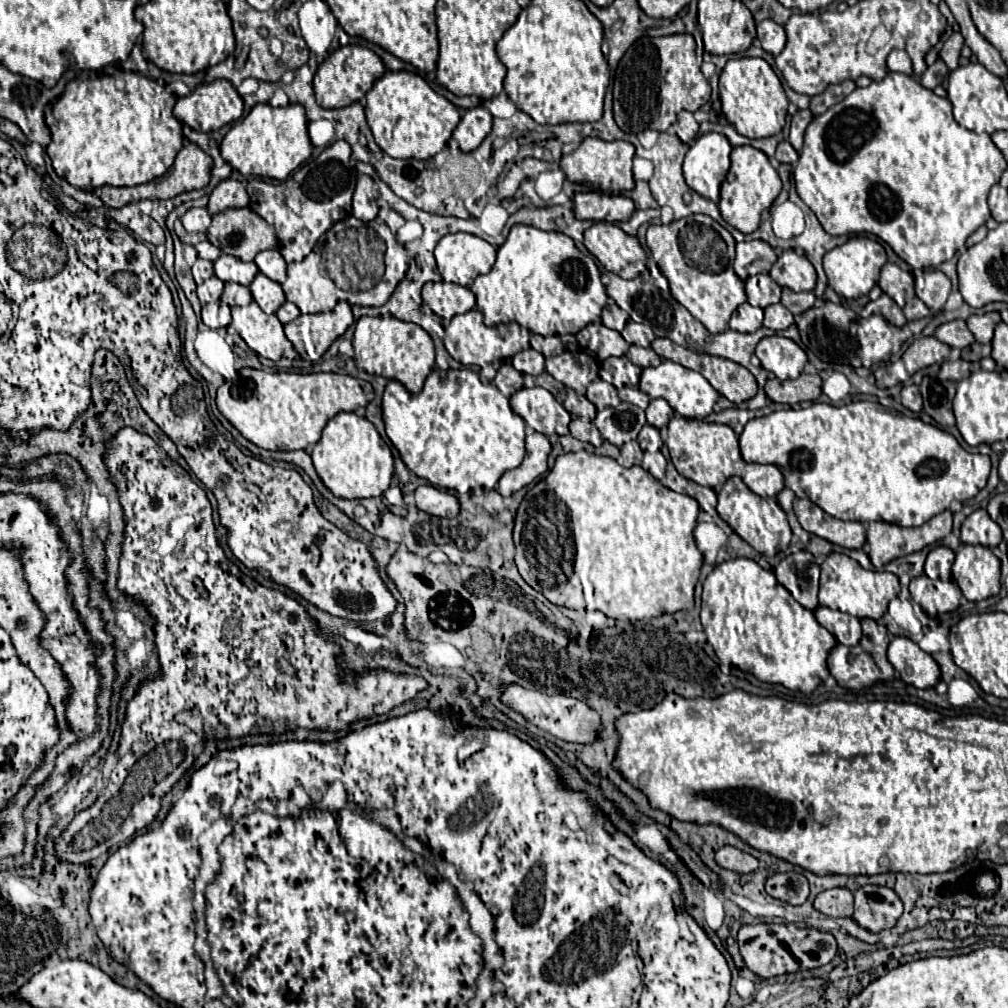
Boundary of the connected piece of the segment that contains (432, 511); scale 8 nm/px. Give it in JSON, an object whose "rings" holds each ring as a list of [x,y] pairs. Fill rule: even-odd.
{"rings":[[[421,485],[413,491],[417,509],[435,517],[455,517],[459,513],[459,503],[453,495],[435,489],[433,485]]]}

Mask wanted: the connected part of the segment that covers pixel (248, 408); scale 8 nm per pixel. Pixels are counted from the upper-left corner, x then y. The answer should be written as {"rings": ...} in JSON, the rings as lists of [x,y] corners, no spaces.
{"rings":[[[241,369],[237,381],[217,389],[217,409],[251,443],[269,451],[307,449],[321,437],[327,421],[341,411],[355,411],[373,399],[367,381],[339,373],[267,373]]]}

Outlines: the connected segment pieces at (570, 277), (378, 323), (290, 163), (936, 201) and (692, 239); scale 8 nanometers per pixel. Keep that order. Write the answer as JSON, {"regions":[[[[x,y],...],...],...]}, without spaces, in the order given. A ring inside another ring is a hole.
{"regions":[[[[513,225],[507,241],[497,249],[497,261],[487,275],[481,275],[471,285],[471,291],[477,297],[477,309],[485,317],[487,327],[495,327],[499,323],[515,321],[531,333],[547,335],[565,335],[577,333],[591,321],[601,315],[601,309],[607,303],[605,285],[601,283],[599,267],[593,257],[583,255],[571,237],[557,231],[541,231],[531,225]]],[[[361,317],[357,321],[352,344],[354,360],[359,369],[395,379],[411,393],[419,393],[423,389],[425,377],[433,371],[435,365],[435,347],[429,333],[415,323],[405,323],[395,317]]],[[[259,103],[251,109],[251,113],[235,123],[225,139],[221,141],[221,157],[239,173],[251,177],[279,179],[283,181],[295,171],[313,151],[309,133],[307,133],[307,117],[303,105],[287,105],[287,107],[271,107],[267,103]]],[[[887,73],[881,81],[873,81],[869,87],[863,87],[863,89],[857,87],[843,101],[839,101],[831,109],[827,109],[827,113],[817,115],[811,121],[811,125],[807,127],[807,133],[805,133],[805,145],[801,149],[799,165],[795,167],[793,177],[795,177],[795,187],[797,187],[799,197],[817,215],[821,227],[829,235],[871,233],[871,235],[879,237],[881,241],[885,241],[905,263],[921,269],[921,267],[937,267],[943,261],[949,261],[957,253],[957,249],[965,245],[967,237],[991,217],[991,211],[987,207],[987,195],[989,195],[989,189],[995,183],[999,183],[999,177],[1005,169],[1007,169],[1007,161],[987,133],[977,135],[973,131],[967,131],[953,119],[949,99],[937,97],[933,91],[921,87],[913,77],[909,77],[905,73]]],[[[689,215],[669,225],[649,225],[647,247],[667,277],[671,295],[711,333],[727,329],[731,313],[747,301],[745,285],[733,271],[735,239],[707,215]]]]}

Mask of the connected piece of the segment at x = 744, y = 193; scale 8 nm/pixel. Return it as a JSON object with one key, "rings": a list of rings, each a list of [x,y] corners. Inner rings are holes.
{"rings":[[[735,147],[731,151],[731,169],[727,173],[727,179],[721,185],[721,199],[719,199],[719,211],[725,223],[739,229],[741,233],[753,233],[759,227],[761,213],[771,207],[771,203],[777,199],[781,191],[781,179],[771,167],[767,155],[755,147]]]}

